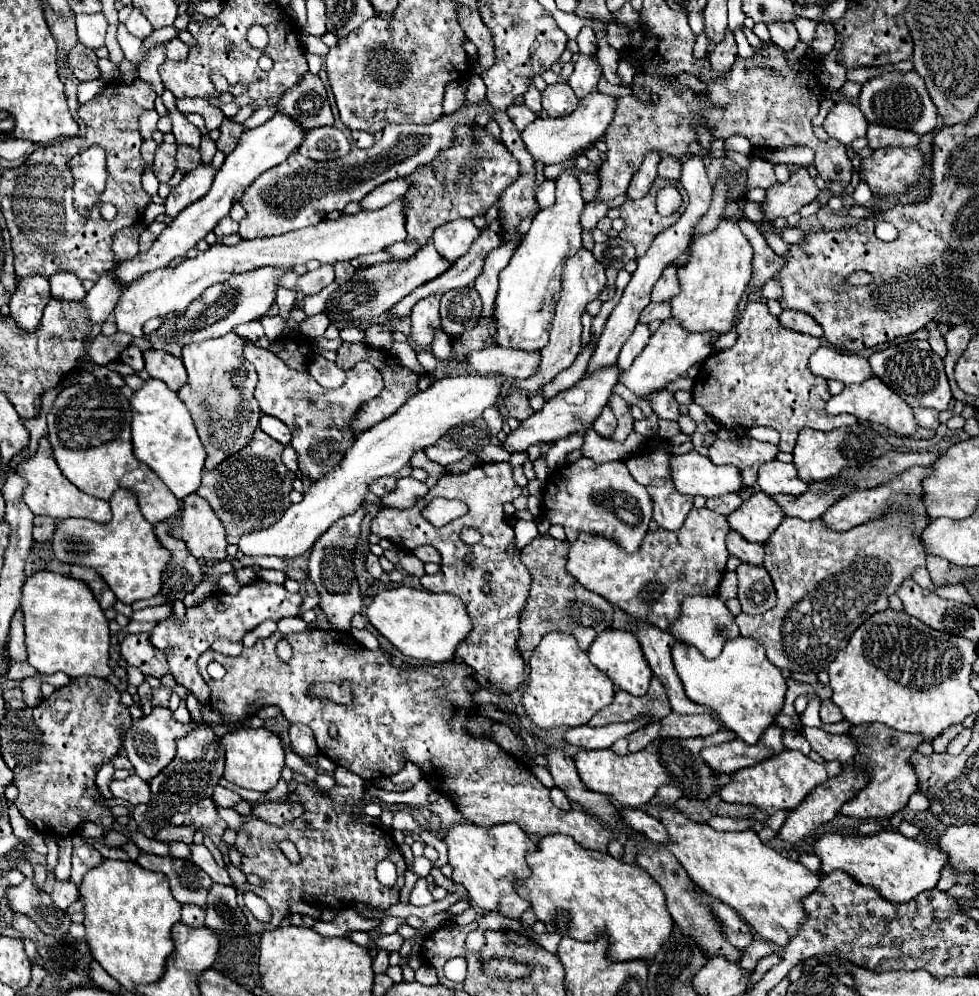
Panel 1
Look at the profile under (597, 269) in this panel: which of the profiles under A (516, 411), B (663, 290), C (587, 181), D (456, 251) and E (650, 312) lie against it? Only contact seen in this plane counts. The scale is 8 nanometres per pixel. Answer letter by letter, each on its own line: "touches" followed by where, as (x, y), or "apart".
A: touches (522, 391)
B: apart
C: apart
D: apart
E: apart

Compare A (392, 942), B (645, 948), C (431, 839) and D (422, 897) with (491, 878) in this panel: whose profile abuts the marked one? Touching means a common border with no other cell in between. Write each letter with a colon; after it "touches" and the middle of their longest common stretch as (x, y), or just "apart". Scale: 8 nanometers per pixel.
A: apart
B: touches (527, 878)
C: touches (447, 848)
D: apart

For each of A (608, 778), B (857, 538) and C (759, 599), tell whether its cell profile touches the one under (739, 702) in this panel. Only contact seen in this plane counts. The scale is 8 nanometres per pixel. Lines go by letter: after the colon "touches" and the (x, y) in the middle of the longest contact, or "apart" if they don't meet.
A: touches (730, 730)
B: touches (765, 653)
C: apart

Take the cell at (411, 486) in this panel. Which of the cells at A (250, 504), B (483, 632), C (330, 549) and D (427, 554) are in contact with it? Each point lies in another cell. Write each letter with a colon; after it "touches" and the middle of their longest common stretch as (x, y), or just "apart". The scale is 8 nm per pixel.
A: apart
B: touches (408, 507)
C: apart
D: apart

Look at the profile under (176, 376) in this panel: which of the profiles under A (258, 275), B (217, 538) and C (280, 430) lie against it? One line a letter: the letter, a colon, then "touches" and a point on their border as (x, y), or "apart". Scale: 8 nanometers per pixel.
A: touches (166, 353)
B: apart
C: apart

